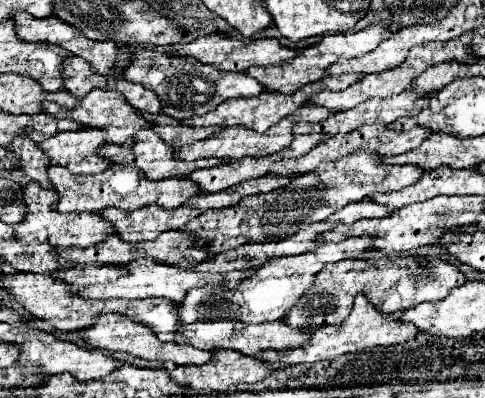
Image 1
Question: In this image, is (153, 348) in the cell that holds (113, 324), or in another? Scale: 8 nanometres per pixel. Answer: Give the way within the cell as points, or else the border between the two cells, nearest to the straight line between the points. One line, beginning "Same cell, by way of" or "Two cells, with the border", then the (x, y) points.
Same cell, by way of (115, 343)

